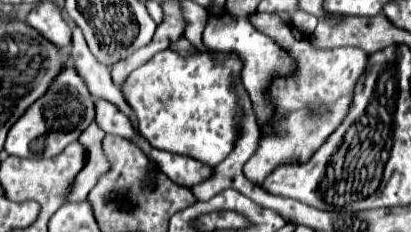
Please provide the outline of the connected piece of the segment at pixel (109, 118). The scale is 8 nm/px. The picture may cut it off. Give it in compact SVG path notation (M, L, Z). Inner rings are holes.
M97 102L97 124L107 134L117 134L121 138L131 140L145 154L151 152L151 144L145 138L141 138L141 134L137 134L137 130L133 128L133 122L113 102Z

